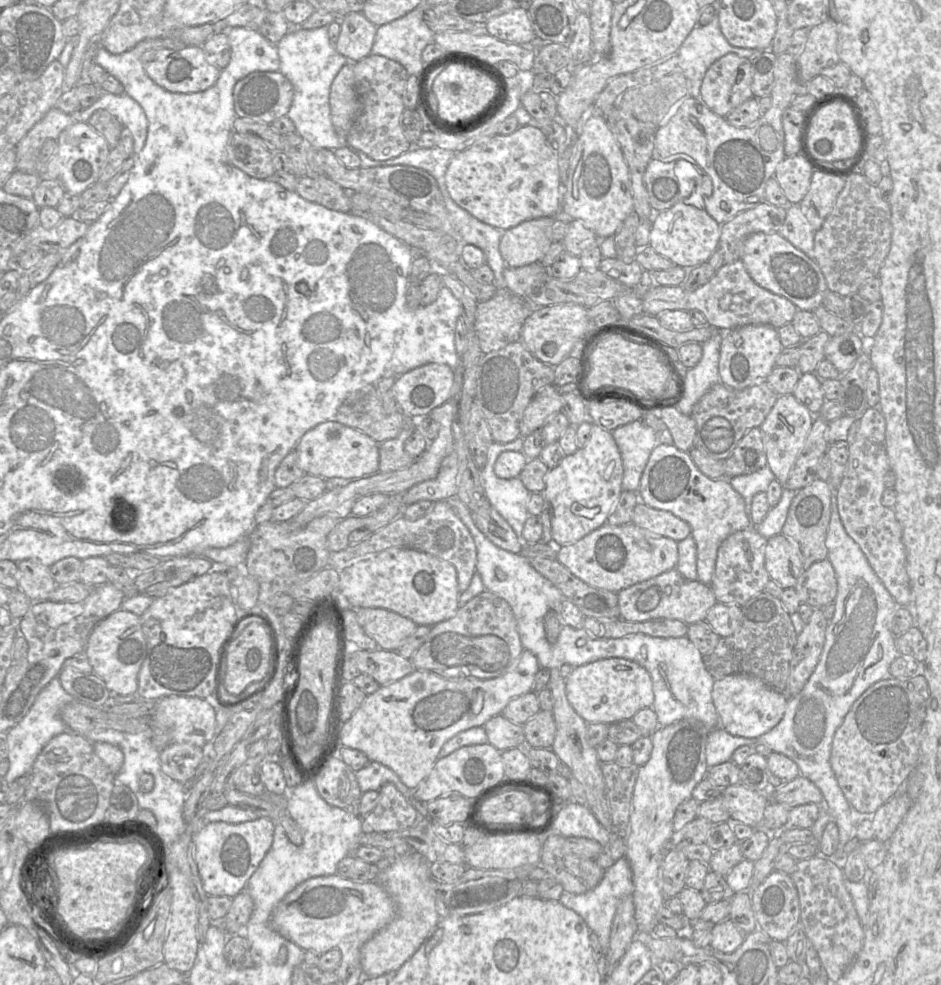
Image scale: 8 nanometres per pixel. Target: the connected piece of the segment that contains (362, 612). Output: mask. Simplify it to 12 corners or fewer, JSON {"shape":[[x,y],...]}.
{"shape":[[383,608],[356,609],[383,650],[397,651],[418,628]]}

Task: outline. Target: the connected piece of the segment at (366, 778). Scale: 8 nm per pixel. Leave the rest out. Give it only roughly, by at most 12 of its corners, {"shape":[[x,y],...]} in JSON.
{"shape":[[369,761],[355,772],[362,793],[391,783],[408,800],[411,791],[397,774]]}

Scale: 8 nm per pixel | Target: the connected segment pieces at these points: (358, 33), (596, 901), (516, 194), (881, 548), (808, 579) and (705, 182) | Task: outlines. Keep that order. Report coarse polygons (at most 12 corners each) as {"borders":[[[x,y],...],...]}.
{"borders":[[[362,12],[340,20],[335,49],[349,62],[371,55],[377,26]],[[626,857],[583,894],[559,902],[597,935],[605,955],[619,902],[632,896]],[[538,127],[448,164],[451,199],[508,229],[560,212],[559,155]],[[878,407],[848,446],[837,508],[899,606],[911,606],[902,527]],[[828,559],[806,568],[793,587],[814,609],[833,603],[837,579]],[[712,180],[654,212],[649,245],[686,270],[718,249]]]}

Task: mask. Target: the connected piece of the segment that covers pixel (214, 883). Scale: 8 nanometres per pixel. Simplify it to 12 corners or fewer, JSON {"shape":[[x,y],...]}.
{"shape":[[212,822],[193,857],[208,896],[234,898],[271,848],[274,823]]}

